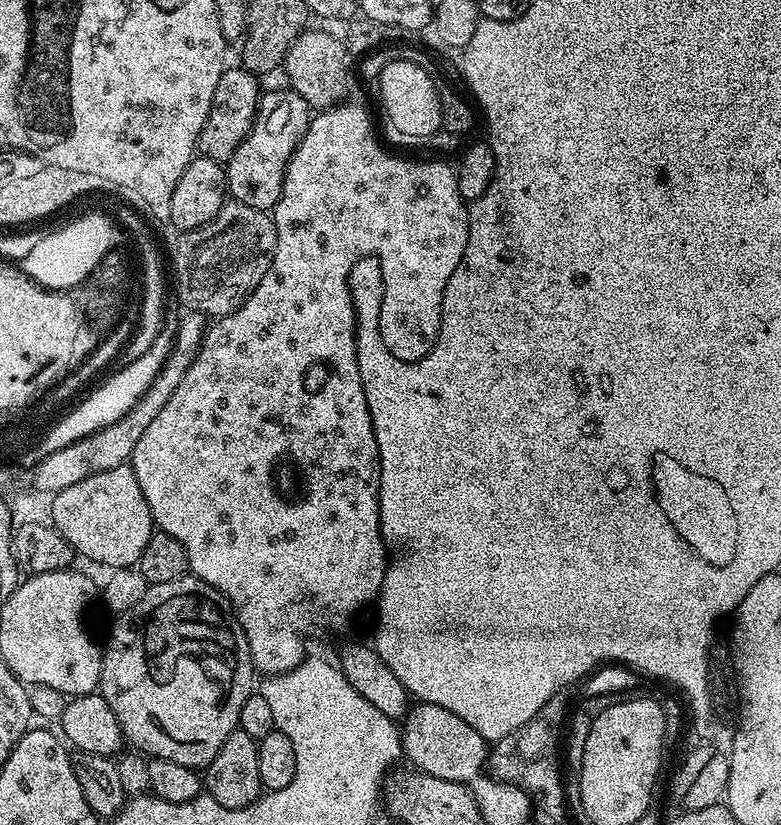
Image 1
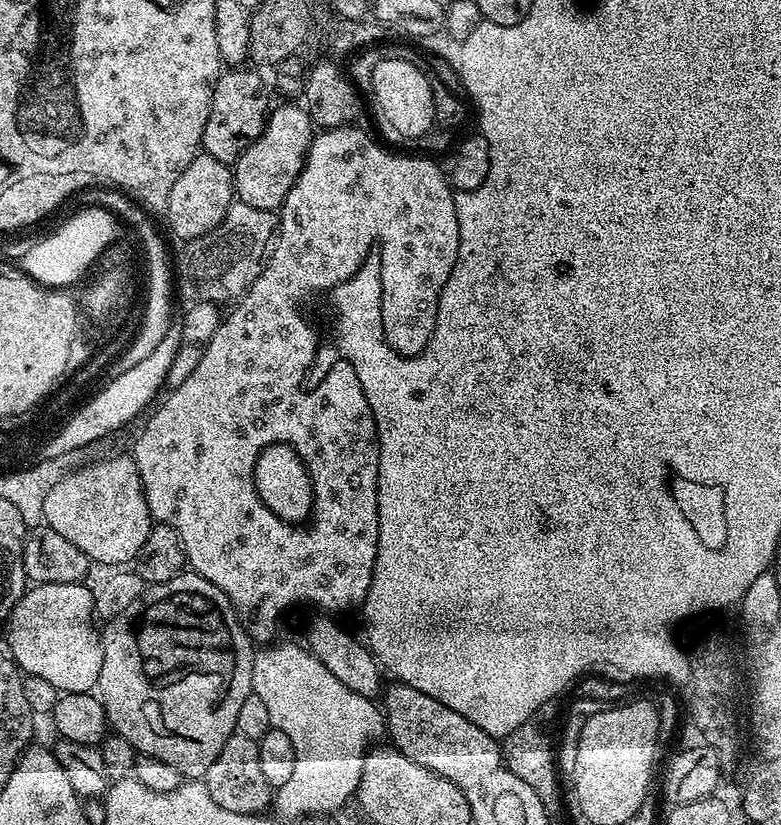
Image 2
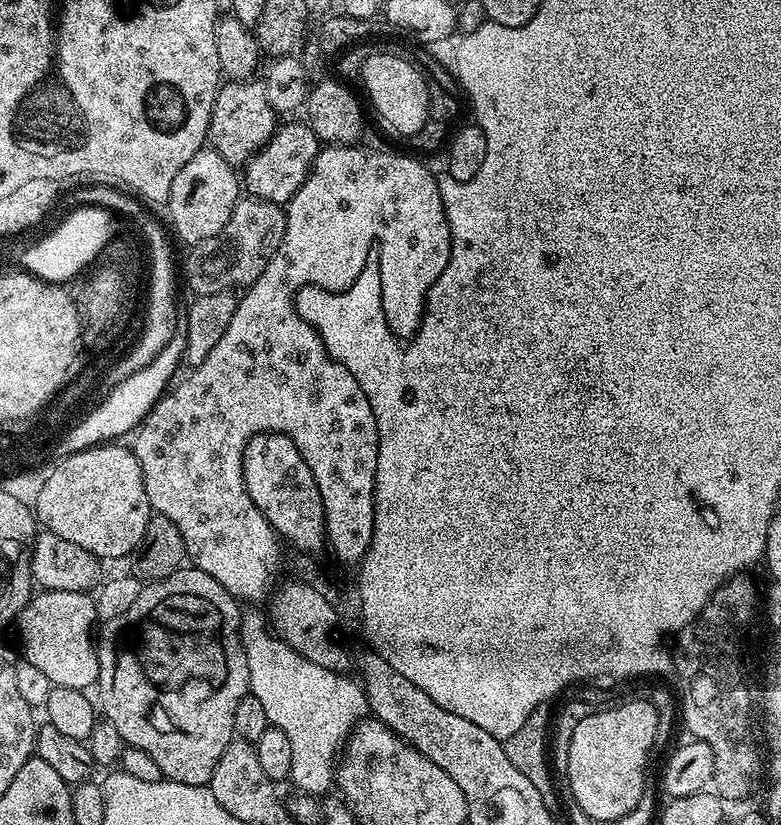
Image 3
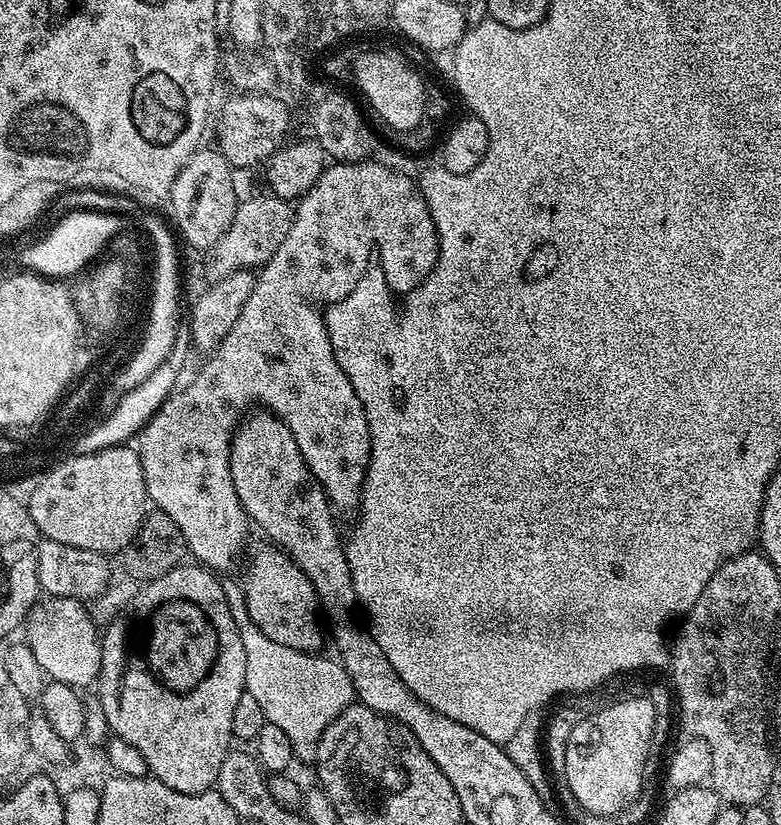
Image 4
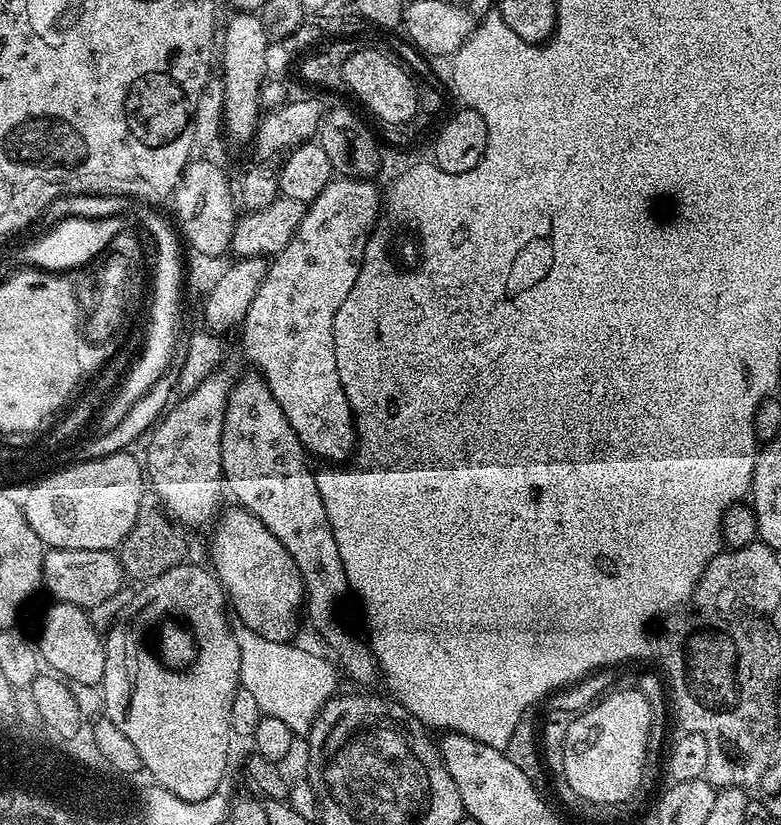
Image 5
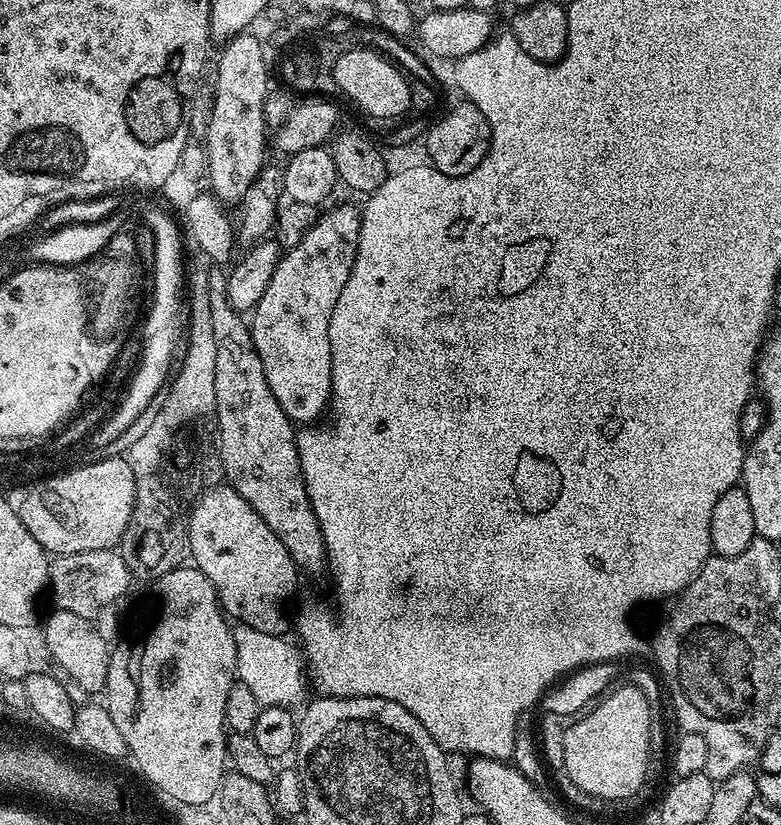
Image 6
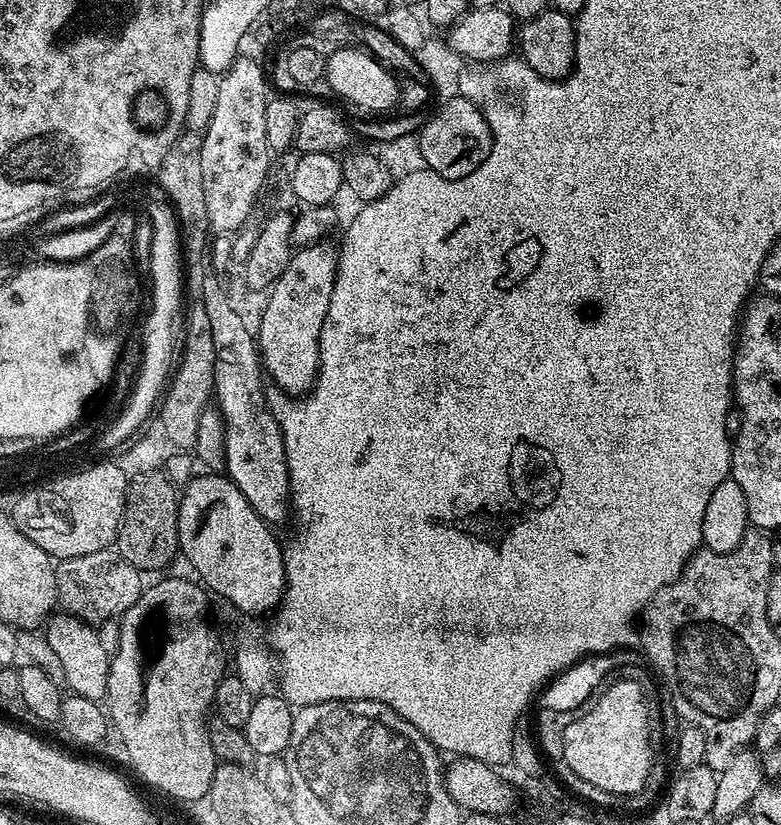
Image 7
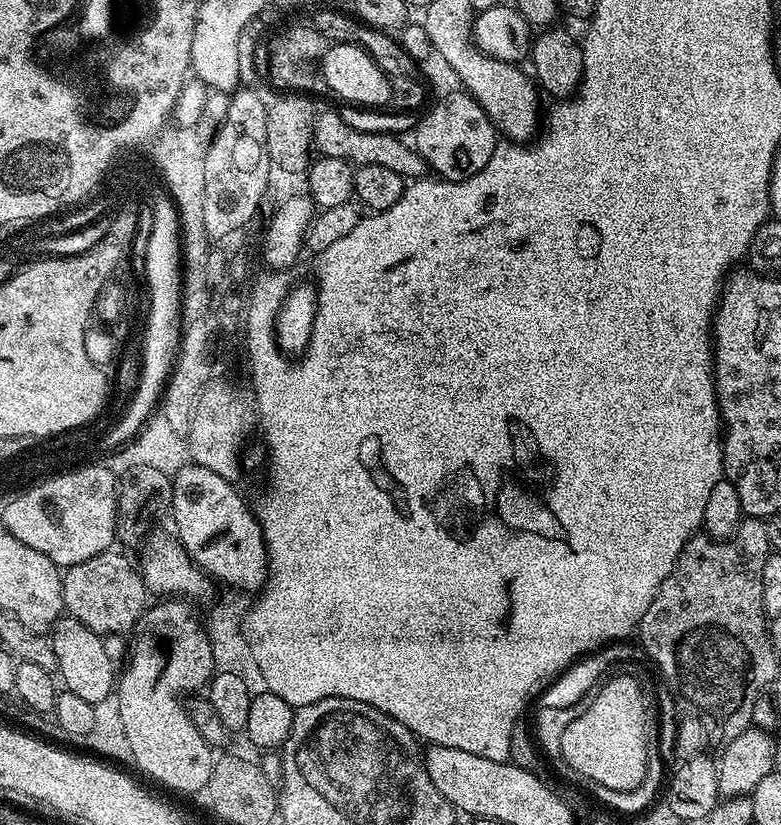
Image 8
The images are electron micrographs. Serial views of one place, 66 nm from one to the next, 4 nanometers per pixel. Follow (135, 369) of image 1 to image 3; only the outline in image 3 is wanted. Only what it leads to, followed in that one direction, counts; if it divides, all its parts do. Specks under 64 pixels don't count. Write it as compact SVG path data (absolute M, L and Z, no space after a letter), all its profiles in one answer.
M177 305L176 322L174 334L166 342L166 346L155 355L154 361L149 366L144 366L142 370L132 374L125 381L120 382L118 386L109 389L105 398L106 410L94 411L87 413L88 420L83 426L73 423L68 433L61 435L55 441L55 448L62 451L65 456L73 456L79 452L85 452L88 448L97 448L99 444L124 438L128 433L133 433L139 427L141 421L148 416L150 410L165 395L167 388L171 385L170 380L173 378L179 364L183 363L186 342L189 334L188 309L185 305Z

